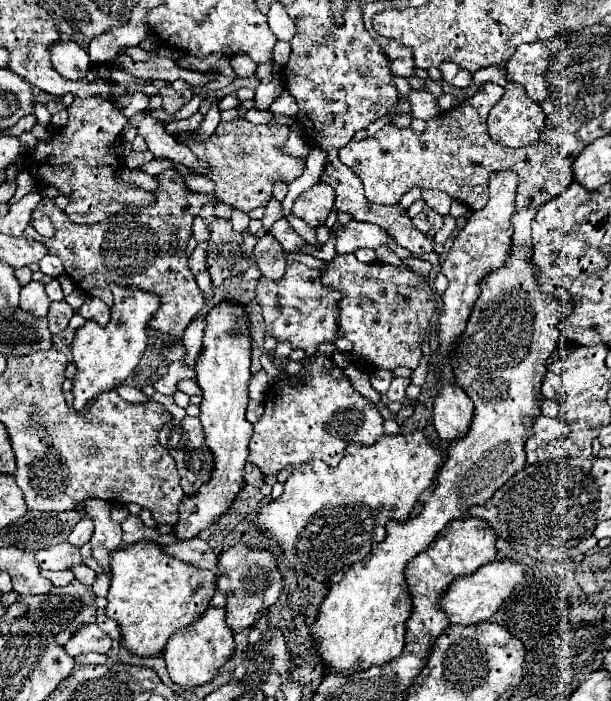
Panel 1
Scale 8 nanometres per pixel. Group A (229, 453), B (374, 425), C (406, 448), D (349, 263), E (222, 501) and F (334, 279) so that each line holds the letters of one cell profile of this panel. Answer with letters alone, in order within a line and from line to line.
A E
B
C
D F

